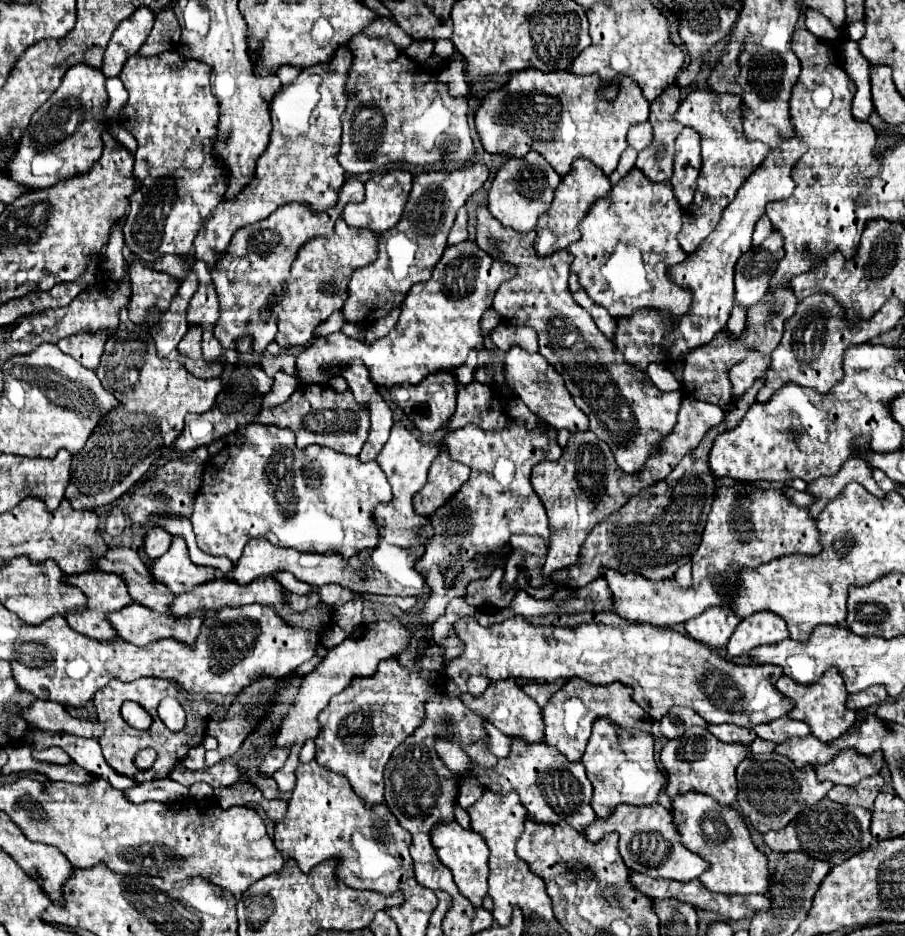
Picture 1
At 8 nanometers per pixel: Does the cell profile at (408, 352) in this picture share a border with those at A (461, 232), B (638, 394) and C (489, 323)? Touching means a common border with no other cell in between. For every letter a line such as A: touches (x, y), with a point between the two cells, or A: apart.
A: touches (457, 243)
B: touches (503, 261)
C: touches (480, 322)

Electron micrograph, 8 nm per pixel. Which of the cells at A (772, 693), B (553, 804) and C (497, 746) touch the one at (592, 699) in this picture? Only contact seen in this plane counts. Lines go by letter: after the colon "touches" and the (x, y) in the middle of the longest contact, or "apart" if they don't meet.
A: touches (621, 683)
B: touches (560, 752)
C: apart

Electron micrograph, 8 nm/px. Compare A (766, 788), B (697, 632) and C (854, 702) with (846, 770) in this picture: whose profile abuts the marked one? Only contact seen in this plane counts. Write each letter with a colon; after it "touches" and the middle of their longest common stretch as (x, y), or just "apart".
A: touches (822, 780)
B: apart
C: apart

